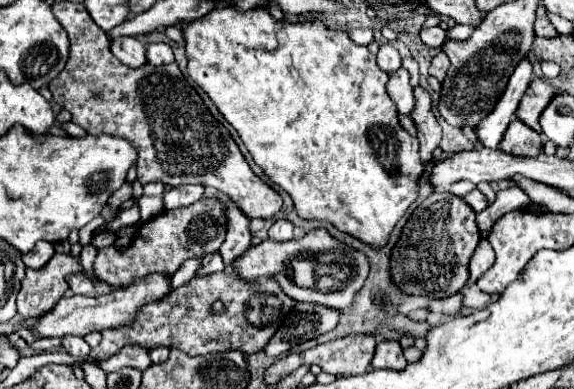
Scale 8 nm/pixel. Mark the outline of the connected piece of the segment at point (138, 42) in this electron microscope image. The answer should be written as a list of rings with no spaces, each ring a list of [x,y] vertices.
[[[119,37],[111,43],[113,55],[127,67],[139,69],[141,65],[147,65],[145,61],[145,41],[135,37]]]

